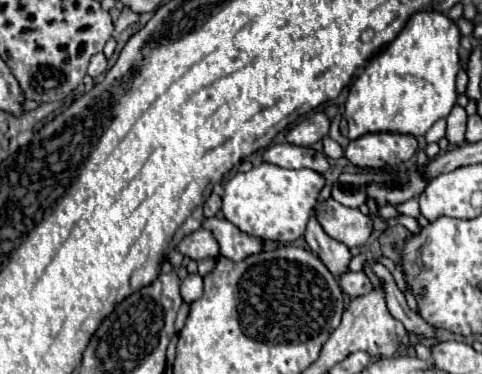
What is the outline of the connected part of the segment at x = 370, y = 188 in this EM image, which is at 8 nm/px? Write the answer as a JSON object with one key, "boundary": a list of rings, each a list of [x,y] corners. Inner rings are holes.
{"boundary":[[[403,169],[401,171],[379,171],[379,173],[367,173],[367,175],[345,173],[339,177],[337,183],[333,183],[331,197],[345,207],[359,207],[361,203],[365,203],[367,197],[373,197],[377,203],[397,205],[411,197],[417,197],[427,187],[427,183],[429,181],[419,171],[403,171]]]}

